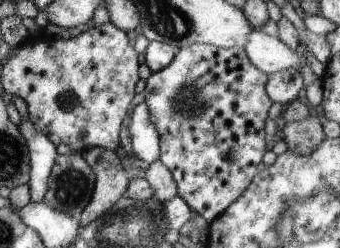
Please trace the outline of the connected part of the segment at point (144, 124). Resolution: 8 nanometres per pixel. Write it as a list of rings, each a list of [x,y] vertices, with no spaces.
[[[141,102],[134,107],[129,129],[132,147],[138,158],[151,164],[160,158],[161,136],[151,120],[149,107]]]

